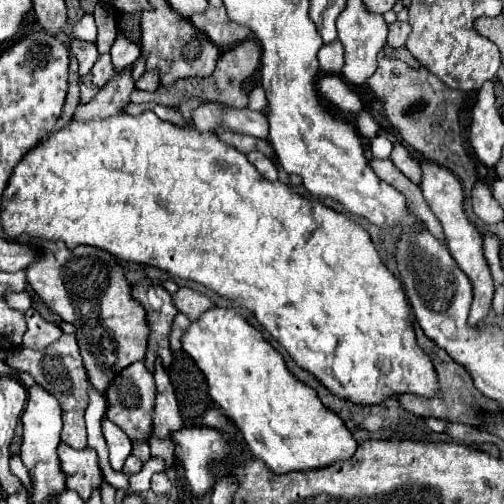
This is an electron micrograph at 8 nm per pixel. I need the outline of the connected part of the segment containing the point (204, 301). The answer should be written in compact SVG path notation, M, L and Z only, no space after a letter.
M179 288L173 294L173 302L175 302L177 310L187 314L191 320L197 320L201 314L205 314L207 310L213 308L213 302L207 296L199 294L191 288Z

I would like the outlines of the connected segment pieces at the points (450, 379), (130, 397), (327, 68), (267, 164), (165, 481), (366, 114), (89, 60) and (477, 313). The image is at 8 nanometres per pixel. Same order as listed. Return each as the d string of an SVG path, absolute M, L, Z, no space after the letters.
M413 322L413 330L415 330L415 336L417 336L417 344L429 354L429 358L433 360L433 366L435 366L435 372L437 372L437 378L439 378L439 394L435 398L419 398L419 396L413 396L413 394L397 394L395 398L399 400L399 404L407 410L407 412L413 412L417 416L433 416L433 418L439 418L439 420L445 420L445 422L461 422L461 424L473 424L477 420L471 420L471 408L483 408L483 410L493 410L493 412L499 412L501 410L501 404L493 402L491 398L485 398L475 386L473 386L473 378L469 376L469 372L459 366L443 348L437 348L421 330L421 326L417 322Z
M145 360L135 362L133 366L127 366L125 372L117 374L113 378L113 384L109 384L107 390L107 418L117 424L131 442L145 442L149 444L151 432L153 432L153 402L155 402L155 382L151 372L145 368Z
M339 40L323 46L323 50L317 54L319 58L319 66L321 66L321 72L325 74L339 74L341 72L341 66L345 64L343 62L343 46Z
M249 152L247 158L249 158L249 162L253 162L253 166L259 170L259 174L263 178L267 178L269 182L277 180L277 166L265 154L261 154L261 152Z
M165 472L153 474L153 478L151 478L151 490L155 494L167 494L171 490L171 482L169 482L169 478L167 478Z
M361 110L355 114L357 131L365 138L375 138L381 132L381 122L371 114L371 110Z
M71 40L71 52L77 56L79 60L79 76L87 76L95 64L95 60L99 58L99 52L95 48L95 44L89 42L79 42L79 40Z
M419 160L419 168L421 168L421 182L419 188L425 196L425 202L429 204L431 212L439 218L443 230L445 230L445 238L447 238L447 246L449 252L453 256L453 260L457 262L457 266L467 274L471 286L473 286L473 304L469 310L469 326L477 328L491 310L491 300L493 300L493 280L491 280L491 272L489 266L483 258L483 238L477 232L477 228L467 220L465 210L463 210L463 188L459 178L449 172L447 168L429 162L429 160Z

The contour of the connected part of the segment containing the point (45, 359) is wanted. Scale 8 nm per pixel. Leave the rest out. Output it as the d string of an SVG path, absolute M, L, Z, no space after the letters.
M65 334L63 338L49 344L41 352L33 352L27 348L9 350L7 352L7 364L11 368L29 372L33 376L35 384L39 384L43 390L47 390L49 394L53 394L59 400L59 404L63 408L61 440L73 448L85 448L87 446L87 432L85 432L83 414L85 414L89 398L87 398L87 380L85 380L87 376L85 376L85 368L83 368L83 360L81 360L75 336Z

